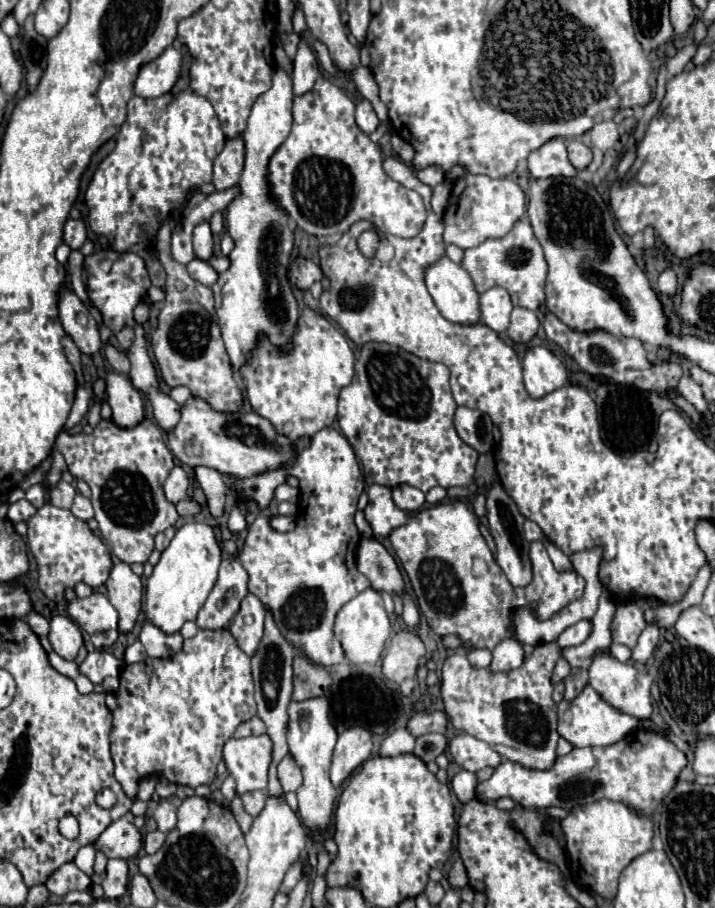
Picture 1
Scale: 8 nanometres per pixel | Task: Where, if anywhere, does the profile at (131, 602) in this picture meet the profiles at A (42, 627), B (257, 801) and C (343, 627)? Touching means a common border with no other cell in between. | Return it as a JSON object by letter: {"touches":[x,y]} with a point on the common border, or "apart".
{"A":"apart","B":"apart","C":"apart"}

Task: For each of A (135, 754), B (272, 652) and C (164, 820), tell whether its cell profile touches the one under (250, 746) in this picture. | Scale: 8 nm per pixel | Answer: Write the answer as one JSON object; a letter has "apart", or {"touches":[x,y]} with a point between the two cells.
{"A":{"touches":[223,746]},"B":{"touches":[271,759]},"C":"apart"}

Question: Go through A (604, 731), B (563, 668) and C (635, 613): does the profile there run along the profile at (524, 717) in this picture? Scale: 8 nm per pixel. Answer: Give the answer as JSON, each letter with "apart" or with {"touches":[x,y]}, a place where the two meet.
{"A":{"touches":[556,721]},"B":{"touches":[555,665]},"C":{"touches":[611,621]}}

